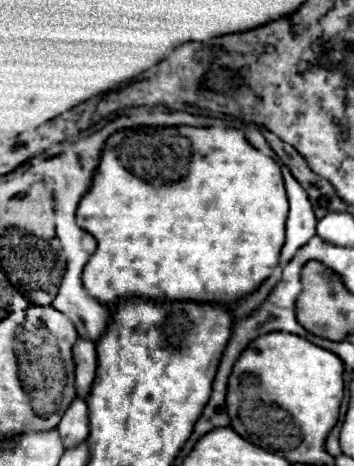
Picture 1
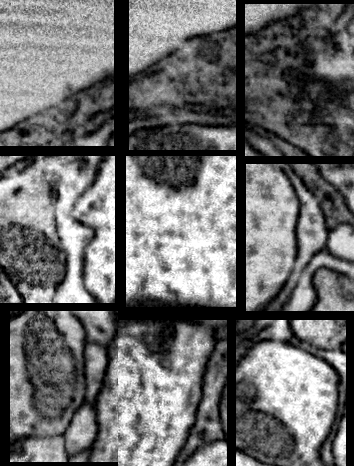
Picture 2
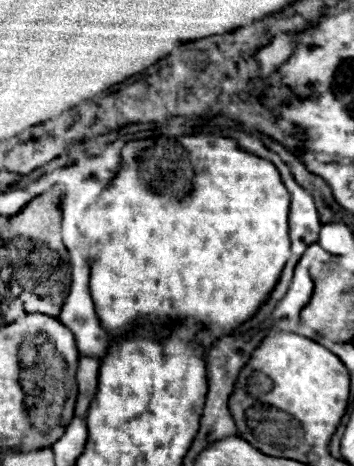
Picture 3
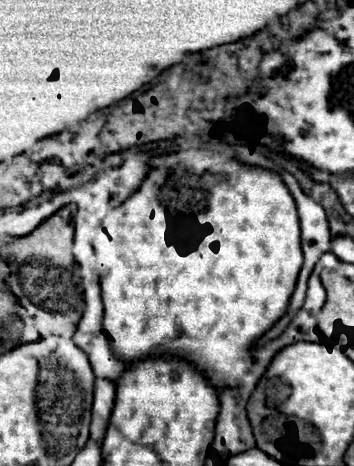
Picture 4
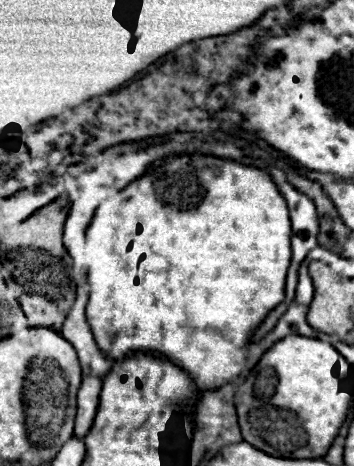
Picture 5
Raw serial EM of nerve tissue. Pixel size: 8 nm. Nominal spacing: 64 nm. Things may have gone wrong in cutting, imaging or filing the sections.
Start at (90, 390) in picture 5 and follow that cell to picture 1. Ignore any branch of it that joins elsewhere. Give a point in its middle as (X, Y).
(85, 351)

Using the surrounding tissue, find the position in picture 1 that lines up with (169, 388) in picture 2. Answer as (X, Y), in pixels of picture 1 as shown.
(178, 379)

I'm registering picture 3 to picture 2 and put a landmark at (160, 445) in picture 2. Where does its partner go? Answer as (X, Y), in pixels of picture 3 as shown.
(169, 436)

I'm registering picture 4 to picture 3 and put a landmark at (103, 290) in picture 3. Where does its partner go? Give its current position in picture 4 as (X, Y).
(115, 303)

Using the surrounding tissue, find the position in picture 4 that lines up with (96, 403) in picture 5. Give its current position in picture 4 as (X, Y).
(111, 416)

